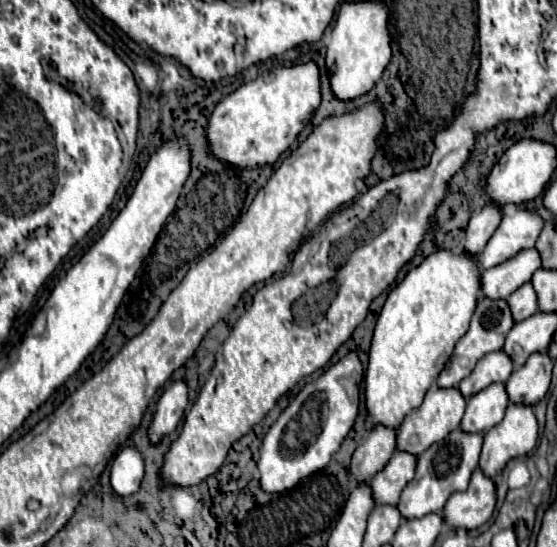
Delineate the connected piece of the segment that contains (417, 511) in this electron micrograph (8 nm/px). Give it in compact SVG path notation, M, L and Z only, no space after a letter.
M452 430L442 442L436 442L426 450L426 454L418 456L416 476L402 490L398 508L404 518L420 518L430 512L440 512L448 500L448 496L456 490L466 490L474 468L478 466L482 448L482 434L470 434L464 430Z

